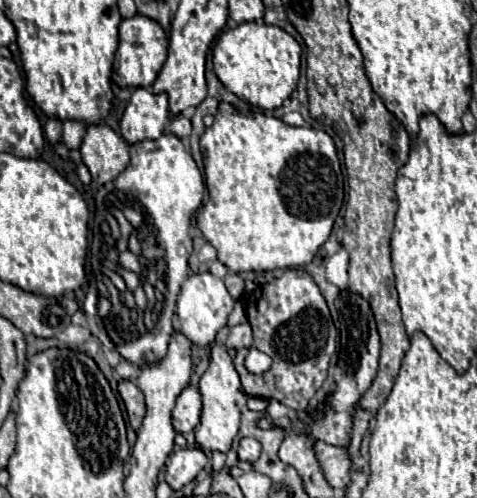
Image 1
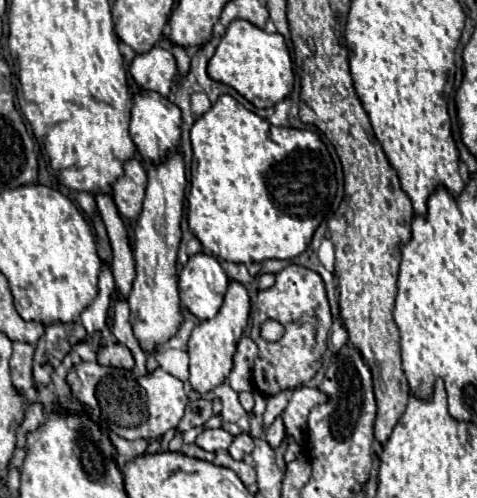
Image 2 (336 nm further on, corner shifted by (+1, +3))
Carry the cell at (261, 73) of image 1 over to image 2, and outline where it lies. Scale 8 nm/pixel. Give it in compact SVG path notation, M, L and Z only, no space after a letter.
M248 20L230 22L212 60L208 62L208 76L216 82L232 86L256 108L276 106L292 92L294 86L292 58L284 38L278 32L274 34L264 32L262 28L250 24Z

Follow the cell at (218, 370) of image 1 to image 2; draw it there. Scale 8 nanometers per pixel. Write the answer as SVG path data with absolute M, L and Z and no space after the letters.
M230 282L220 312L214 318L204 320L194 328L188 340L188 356L190 356L190 380L188 382L198 394L206 394L226 382L228 374L234 368L236 342L244 334L244 328L248 324L248 314L250 314L250 298L248 298L246 288L238 282Z

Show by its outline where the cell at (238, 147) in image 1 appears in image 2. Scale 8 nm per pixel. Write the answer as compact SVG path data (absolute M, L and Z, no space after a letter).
M224 94L202 114L192 130L192 188L188 196L190 232L202 242L204 252L236 264L254 264L264 260L292 260L300 256L318 224L330 214L336 196L334 162L328 148L314 130L282 128L256 116L232 96Z

